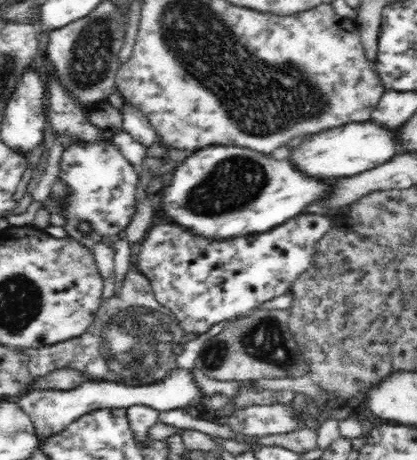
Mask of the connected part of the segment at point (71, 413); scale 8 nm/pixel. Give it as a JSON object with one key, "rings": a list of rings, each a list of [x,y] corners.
{"rings":[[[177,368],[165,375],[161,381],[155,383],[144,383],[140,386],[129,386],[114,381],[101,379],[100,381],[85,381],[69,391],[30,389],[17,401],[20,408],[30,417],[35,429],[44,439],[63,431],[75,418],[81,414],[99,408],[129,408],[135,405],[143,405],[159,411],[171,409],[187,409],[199,406],[205,399],[199,386],[193,380],[191,371]]]}

